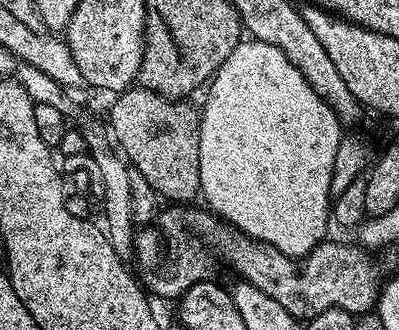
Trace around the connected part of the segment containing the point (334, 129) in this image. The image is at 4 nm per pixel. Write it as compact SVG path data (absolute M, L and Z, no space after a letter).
M248 38L240 43L232 51L230 58L226 58L226 62L222 62L222 66L216 69L216 75L212 77L207 92L208 101L202 104L200 117L200 191L202 200L209 204L205 205L223 220L225 225L235 228L237 232L244 232L254 237L261 244L270 244L282 250L282 254L293 258L308 255L320 245L321 238L327 233L324 231L327 230L328 224L330 225L330 209L334 199L332 175L334 174L334 158L338 154L338 146L342 139L341 120L336 117L330 105L312 89L310 82L306 82L306 78L293 66L290 58L282 54L280 47L261 40Z

